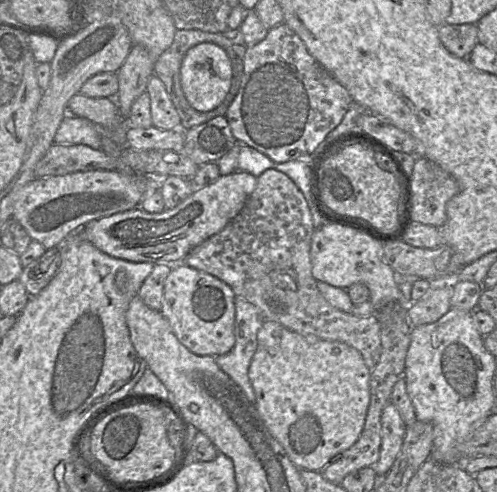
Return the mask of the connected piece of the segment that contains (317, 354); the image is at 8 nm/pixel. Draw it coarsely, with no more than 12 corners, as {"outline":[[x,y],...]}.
{"outline":[[264,321],[248,376],[265,427],[322,471],[359,438],[361,353]]}

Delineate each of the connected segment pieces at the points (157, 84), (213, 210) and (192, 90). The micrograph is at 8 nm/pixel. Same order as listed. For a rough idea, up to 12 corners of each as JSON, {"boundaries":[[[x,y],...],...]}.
{"boundaries":[[[155,74],[146,92],[152,125],[179,128],[180,117],[163,82]],[[220,175],[173,209],[90,221],[109,256],[175,265],[245,206],[257,178]],[[200,43],[185,54],[180,81],[199,112],[217,108],[232,82],[226,51]]]}

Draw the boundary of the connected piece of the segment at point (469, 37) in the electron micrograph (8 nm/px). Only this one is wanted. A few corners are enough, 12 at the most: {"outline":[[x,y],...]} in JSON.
{"outline":[[443,24],[448,52],[468,58],[478,43],[476,24]]}

